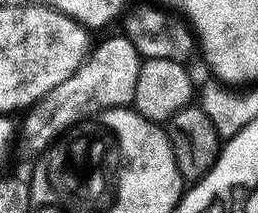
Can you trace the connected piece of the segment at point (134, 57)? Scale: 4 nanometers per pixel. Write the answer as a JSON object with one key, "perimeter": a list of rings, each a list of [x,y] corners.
{"perimeter":[[[125,36],[110,38],[93,47],[82,66],[48,92],[25,111],[22,122],[22,142],[30,150],[45,151],[52,140],[59,137],[61,130],[69,128],[73,122],[86,118],[89,114],[101,115],[115,108],[126,108],[134,101],[136,76],[140,74],[143,59],[136,47]]]}

